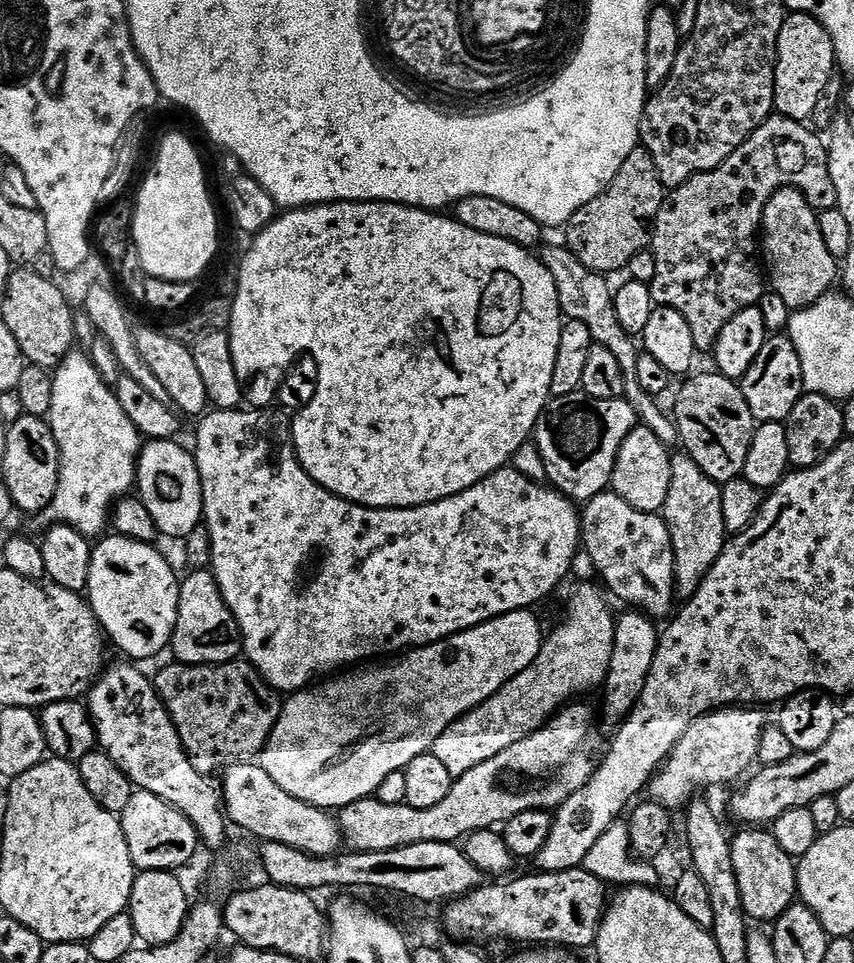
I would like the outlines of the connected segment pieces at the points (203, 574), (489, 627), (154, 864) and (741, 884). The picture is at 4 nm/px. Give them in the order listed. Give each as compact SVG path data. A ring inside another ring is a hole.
M189 571L188 577L180 580L180 601L178 602L178 622L172 635L171 651L176 651L175 659L182 664L225 664L237 659L242 652L240 639L240 627L231 610L220 593L220 587L216 585L216 577L211 571Z
M532 610L507 612L501 616L495 616L492 620L487 620L484 624L474 626L470 630L448 636L444 640L438 641L437 644L427 644L425 648L414 648L405 651L399 658L393 659L396 660L393 664L380 662L377 663L380 664L377 668L360 666L355 670L348 670L343 674L333 675L331 678L320 682L325 682L325 684L317 683L315 686L309 686L299 692L291 693L283 701L280 716L277 718L274 730L270 734L268 745L263 750L262 767L264 772L270 774L270 778L274 778L274 782L278 782L278 786L282 786L282 790L286 790L286 794L290 794L307 804L313 804L316 808L339 810L347 806L347 804L369 799L369 797L376 793L378 786L382 786L382 782L387 776L407 768L410 762L414 762L414 758L418 758L424 752L429 751L434 741L455 720L459 720L460 717L465 716L468 712L473 712L479 704L485 704L499 688L509 684L519 672L532 667L532 663L538 658L541 646L544 645L545 638L545 633L543 631L540 632L540 620L534 613L535 611Z
M133 791L130 802L118 819L130 858L140 872L176 872L184 868L196 856L198 837L194 826L174 806L149 792Z
M740 830L740 832L731 837L731 850L734 874L737 878L738 890L740 891L741 906L744 914L749 921L768 920L774 922L780 915L788 909L798 896L796 887L796 869L797 861L778 846L778 842L768 830Z

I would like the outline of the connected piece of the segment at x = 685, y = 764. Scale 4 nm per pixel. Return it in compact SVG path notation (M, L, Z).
M725 706L722 708L717 708L713 711L707 712L705 716L700 716L696 720L692 721L691 726L687 728L680 736L680 741L674 746L672 753L668 755L668 759L660 765L658 771L653 775L652 781L647 786L646 796L649 801L658 803L664 808L669 810L676 810L676 808L683 809L685 805L689 803L697 794L703 793L703 788L716 788L719 784L728 784L731 780L736 780L744 771L747 770L751 764L755 765L757 763L757 752L759 750L760 738L766 727L766 721L764 721L764 716L760 712L761 709L756 706Z

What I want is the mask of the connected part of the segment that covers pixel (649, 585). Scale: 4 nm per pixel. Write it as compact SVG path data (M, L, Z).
M602 491L583 505L582 548L590 554L596 576L604 579L603 587L613 597L616 595L628 606L653 618L667 617L673 611L672 600L676 596L674 546L663 515L634 510L617 492Z

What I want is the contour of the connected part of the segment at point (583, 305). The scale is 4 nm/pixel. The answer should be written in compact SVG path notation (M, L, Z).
M567 247L548 248L542 253L542 259L556 283L561 313L567 319L582 322L582 326L590 330L593 341L610 350L614 357L618 358L621 370L628 368L628 372L632 372L632 349L638 344L626 330L622 330L618 314L614 314L613 285L608 285L604 281L607 279L601 273L590 271Z

